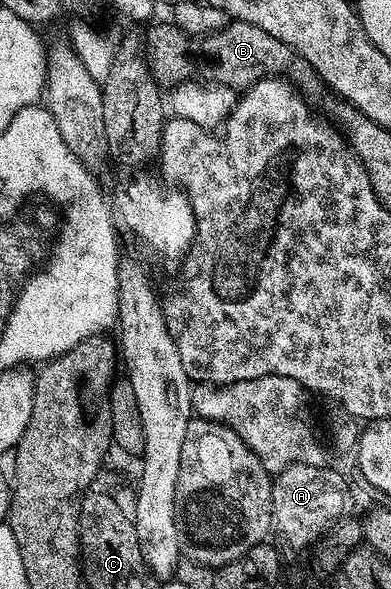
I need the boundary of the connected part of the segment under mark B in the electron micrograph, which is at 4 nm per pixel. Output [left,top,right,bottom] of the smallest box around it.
[141,21,321,93]

